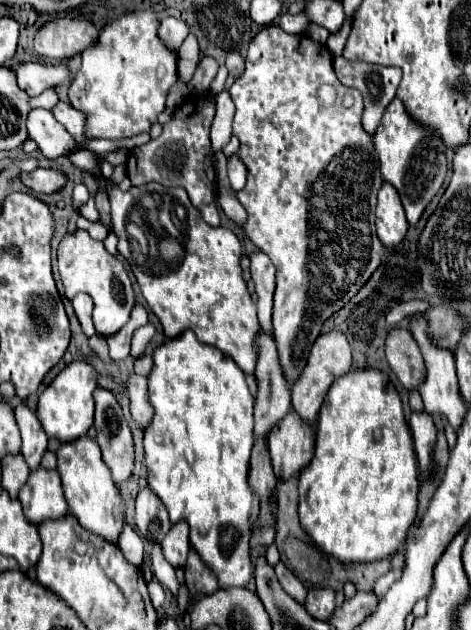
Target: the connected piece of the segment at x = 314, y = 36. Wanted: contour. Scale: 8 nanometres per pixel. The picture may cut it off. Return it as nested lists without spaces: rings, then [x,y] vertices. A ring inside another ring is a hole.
[[[310,25],[308,27],[308,37],[312,39],[312,41],[316,41],[316,43],[326,43],[326,39],[328,39],[328,31],[324,29],[324,27],[320,27],[320,25]]]

